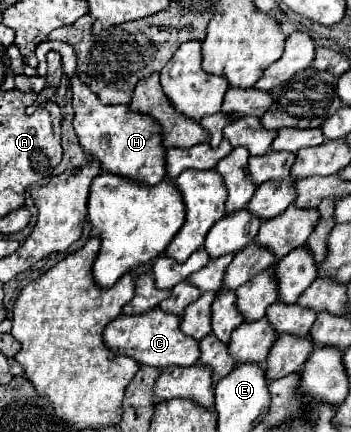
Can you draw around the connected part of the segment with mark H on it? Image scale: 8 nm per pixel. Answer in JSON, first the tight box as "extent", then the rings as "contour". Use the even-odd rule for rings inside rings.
{"extent":[66,70,166,186],"contour":[[[66,70],[72,82],[72,106],[74,106],[74,130],[80,138],[84,152],[98,158],[102,170],[114,172],[118,176],[146,182],[150,186],[158,184],[166,176],[166,148],[162,144],[162,128],[148,114],[130,110],[128,104],[102,104],[90,88],[74,76],[74,70]]]}

